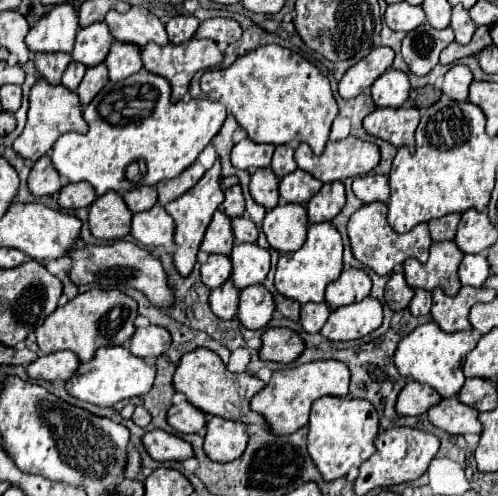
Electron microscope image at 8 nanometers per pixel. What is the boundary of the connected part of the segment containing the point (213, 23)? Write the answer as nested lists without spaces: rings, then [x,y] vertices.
[[[211,18],[201,22],[195,32],[195,38],[209,38],[217,44],[231,44],[237,42],[241,36],[241,26],[233,18]]]

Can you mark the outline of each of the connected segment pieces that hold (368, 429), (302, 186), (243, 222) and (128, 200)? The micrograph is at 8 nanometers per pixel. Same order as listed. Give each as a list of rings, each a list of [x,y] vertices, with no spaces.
[[[325,396],[319,398],[311,408],[307,450],[323,478],[337,480],[345,476],[351,470],[351,466],[361,466],[369,456],[373,456],[377,432],[379,414],[373,408],[373,404],[369,404],[369,400],[349,396]]]
[[[295,170],[289,176],[281,178],[279,194],[285,198],[285,202],[307,204],[321,186],[323,182],[315,176],[309,176],[305,170]]]
[[[239,216],[239,218],[233,218],[231,224],[233,224],[235,242],[257,242],[257,226],[253,224],[251,218]]]
[[[137,186],[129,192],[123,194],[123,200],[127,204],[127,208],[137,214],[137,212],[143,212],[143,210],[149,210],[151,206],[157,204],[157,190],[155,188],[149,188],[149,186]]]

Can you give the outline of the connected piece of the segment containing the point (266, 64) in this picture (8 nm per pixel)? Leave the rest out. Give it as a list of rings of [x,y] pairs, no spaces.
[[[277,44],[247,52],[225,70],[207,70],[201,76],[201,90],[209,98],[225,102],[253,142],[275,146],[307,142],[317,156],[329,142],[331,124],[339,112],[327,76],[301,54]]]

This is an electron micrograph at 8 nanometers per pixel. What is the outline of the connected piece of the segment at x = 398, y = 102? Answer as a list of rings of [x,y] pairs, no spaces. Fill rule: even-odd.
[[[389,68],[385,74],[381,74],[373,86],[371,86],[371,98],[377,106],[391,106],[399,108],[409,98],[409,78],[405,72]]]

